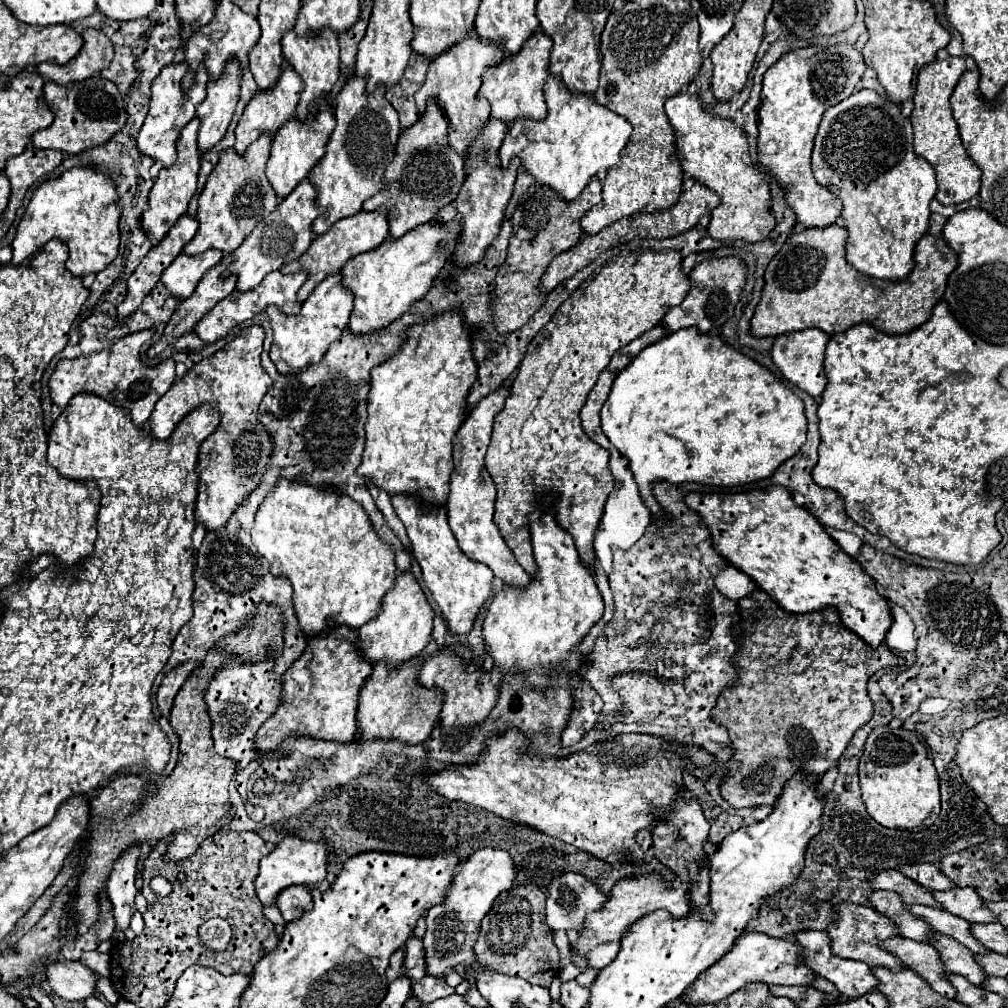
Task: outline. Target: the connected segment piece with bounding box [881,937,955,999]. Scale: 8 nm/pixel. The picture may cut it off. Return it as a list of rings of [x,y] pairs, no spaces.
[[[893,937],[883,941],[881,947],[885,947],[889,953],[901,959],[917,975],[921,975],[939,995],[947,999],[955,999],[955,987],[947,981],[949,973],[945,973],[945,967],[941,965],[941,957],[937,957],[933,945]]]

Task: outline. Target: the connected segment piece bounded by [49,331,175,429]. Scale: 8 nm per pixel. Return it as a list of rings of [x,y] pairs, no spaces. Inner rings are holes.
[[[139,331],[133,335],[127,335],[119,339],[111,349],[93,353],[87,357],[77,357],[77,359],[61,359],[55,373],[49,379],[49,391],[51,391],[51,401],[65,411],[69,401],[79,395],[79,393],[93,393],[103,397],[109,403],[115,403],[117,407],[125,407],[131,411],[131,419],[135,427],[145,427],[155,403],[165,395],[165,391],[173,385],[175,381],[175,361],[165,359],[155,367],[145,367],[139,361],[139,347],[153,337],[153,331]]]

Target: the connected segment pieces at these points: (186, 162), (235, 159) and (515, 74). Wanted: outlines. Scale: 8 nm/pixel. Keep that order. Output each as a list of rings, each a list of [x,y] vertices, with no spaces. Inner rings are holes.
[[[191,119],[185,129],[181,131],[181,137],[177,141],[177,161],[169,169],[161,169],[151,191],[149,191],[149,209],[143,213],[141,227],[149,241],[153,245],[161,243],[167,235],[167,231],[175,225],[175,221],[187,213],[189,199],[193,197],[197,189],[197,173],[199,173],[199,149],[197,149],[197,129],[199,129],[199,119]]]
[[[261,135],[255,145],[251,145],[245,153],[245,157],[239,157],[235,149],[227,149],[221,153],[217,167],[211,171],[203,193],[199,195],[199,211],[197,221],[199,229],[195,237],[185,245],[185,255],[197,255],[207,249],[219,249],[223,253],[231,253],[241,245],[245,235],[257,225],[261,217],[267,217],[277,205],[279,199],[273,193],[267,177],[265,177],[265,165],[269,159],[271,149],[271,137]]]
[[[541,29],[525,41],[521,47],[521,53],[507,57],[501,61],[499,67],[489,69],[483,77],[481,85],[481,97],[485,97],[491,105],[491,117],[499,119],[507,125],[513,123],[513,119],[533,119],[543,121],[547,117],[547,107],[543,99],[543,85],[549,77],[549,51],[551,51],[551,39],[545,37]]]

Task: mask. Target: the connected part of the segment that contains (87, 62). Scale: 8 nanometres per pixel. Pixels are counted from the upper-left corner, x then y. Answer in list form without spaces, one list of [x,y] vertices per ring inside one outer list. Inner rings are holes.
[[[85,29],[83,31],[83,49],[77,57],[73,57],[65,65],[53,65],[53,63],[39,63],[37,71],[53,83],[65,85],[83,81],[95,73],[101,73],[111,59],[113,59],[113,43],[109,37],[105,37],[99,29]]]

